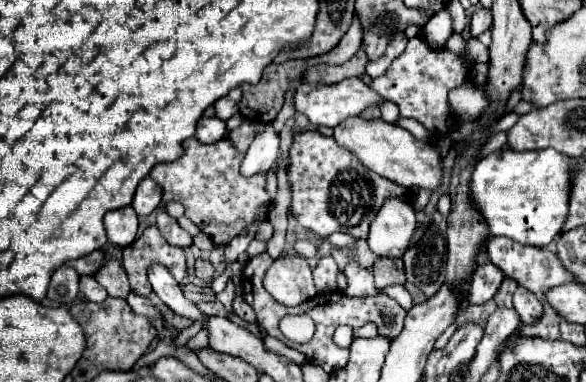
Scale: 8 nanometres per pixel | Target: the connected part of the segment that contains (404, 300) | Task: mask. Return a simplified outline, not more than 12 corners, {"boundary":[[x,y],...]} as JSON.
{"boundary":[[402,285],[382,291],[394,297],[406,311],[414,307],[410,293]]}

